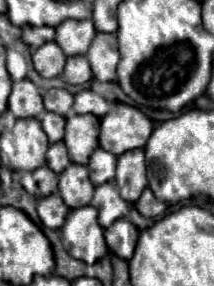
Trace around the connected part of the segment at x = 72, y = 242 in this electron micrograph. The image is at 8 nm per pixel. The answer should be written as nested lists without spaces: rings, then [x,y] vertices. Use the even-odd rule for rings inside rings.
[[[84,206],[70,210],[66,224],[60,228],[62,244],[66,252],[86,264],[94,264],[108,254],[102,226],[98,224],[98,210],[94,206]]]

